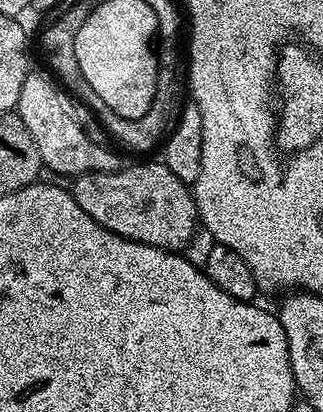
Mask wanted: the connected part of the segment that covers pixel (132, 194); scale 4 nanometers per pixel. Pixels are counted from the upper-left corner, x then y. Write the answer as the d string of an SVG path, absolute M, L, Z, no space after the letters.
M162 161L155 163L135 163L132 167L120 166L117 171L90 171L74 176L69 190L74 195L77 205L105 229L117 233L126 239L132 239L145 245L163 247L166 251L182 252L194 237L199 223L199 211L195 208L195 196L188 184L181 182L177 173L169 169Z

